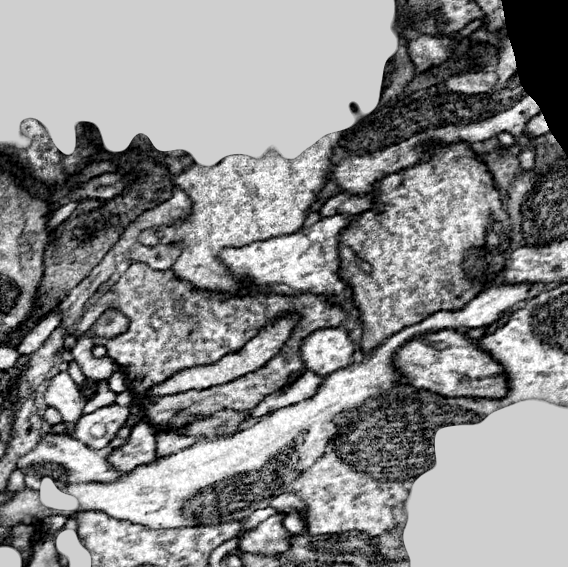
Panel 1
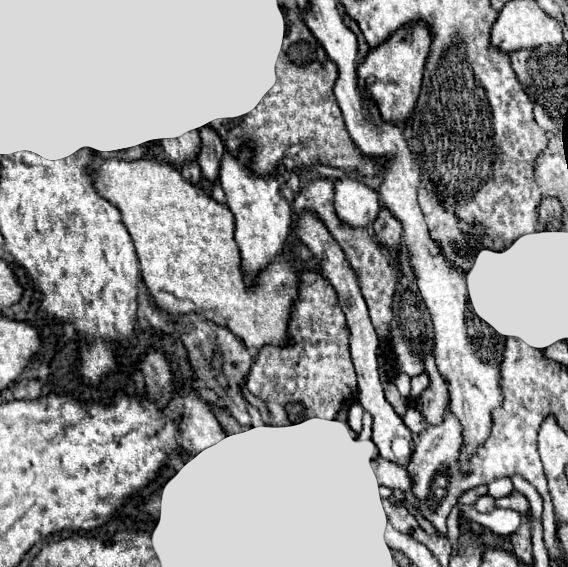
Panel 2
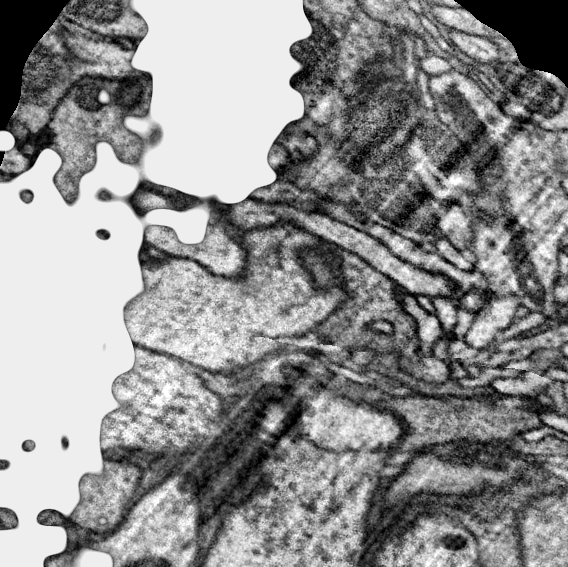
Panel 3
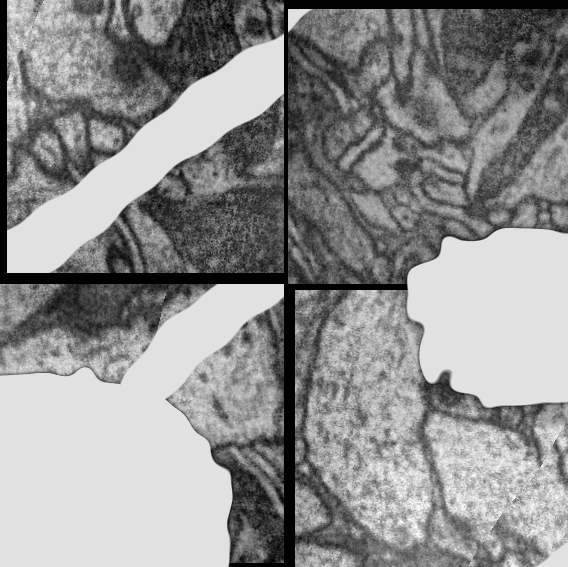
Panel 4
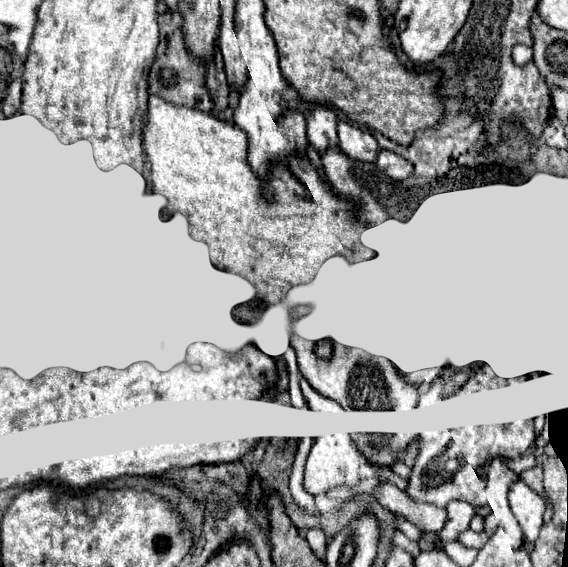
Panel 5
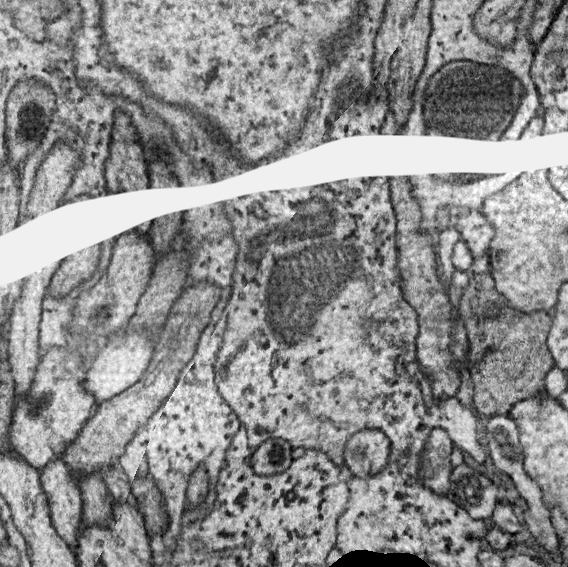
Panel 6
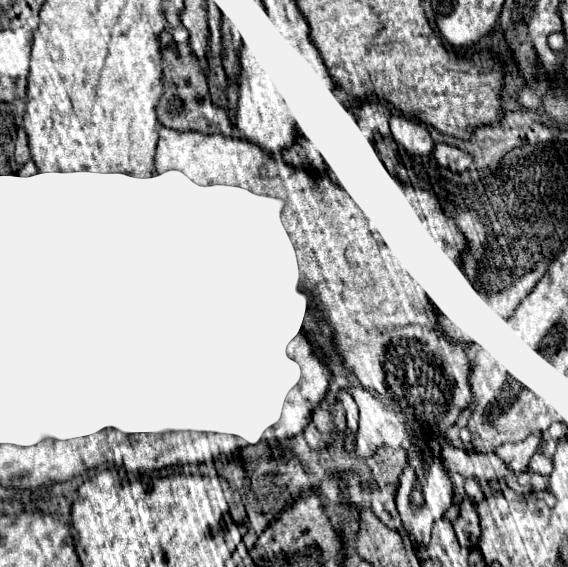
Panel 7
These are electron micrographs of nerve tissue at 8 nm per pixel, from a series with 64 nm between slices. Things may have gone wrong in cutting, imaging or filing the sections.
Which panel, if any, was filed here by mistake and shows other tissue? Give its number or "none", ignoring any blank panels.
6

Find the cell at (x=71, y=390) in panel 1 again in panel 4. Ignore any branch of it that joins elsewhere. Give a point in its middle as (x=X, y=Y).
(x=445, y=193)

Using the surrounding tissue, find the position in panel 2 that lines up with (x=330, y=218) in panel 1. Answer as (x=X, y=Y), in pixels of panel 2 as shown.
(x=225, y=186)

